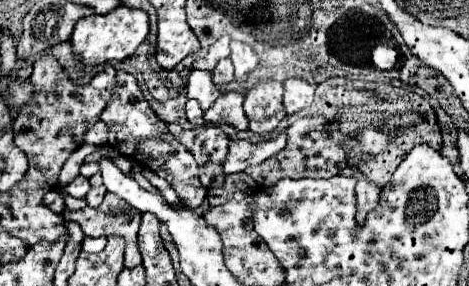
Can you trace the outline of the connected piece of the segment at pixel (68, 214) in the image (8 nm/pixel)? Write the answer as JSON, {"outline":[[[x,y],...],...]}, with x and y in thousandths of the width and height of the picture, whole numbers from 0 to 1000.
{"outline":[[[226,675],[213,724],[179,724],[166,738],[136,731],[132,752],[145,773],[158,773],[175,794],[179,822],[213,829],[213,822],[260,822],[269,836],[269,892],[264,934],[281,941],[303,920],[294,878],[294,794],[303,780],[303,752],[294,731],[275,720],[264,699],[254,696],[243,675]]]}

